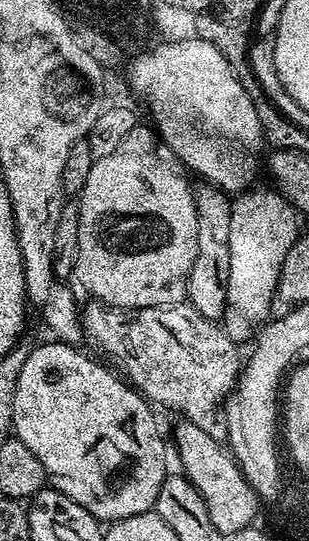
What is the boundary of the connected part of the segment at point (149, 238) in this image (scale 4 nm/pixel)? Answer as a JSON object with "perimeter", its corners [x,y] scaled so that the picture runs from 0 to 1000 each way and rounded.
{"perimeter":[[[443,231],[434,238],[421,238],[421,246],[408,246],[395,268],[382,268],[382,275],[369,275],[369,283],[343,283],[343,290],[307,296],[278,327],[278,342],[262,349],[252,362],[259,399],[252,401],[252,475],[246,477],[239,516],[298,543],[288,547],[307,558],[337,562],[340,569],[350,571],[366,567],[405,571],[566,567],[592,562],[608,542],[615,497],[628,490],[628,475],[641,468],[641,397],[625,340],[608,340],[612,325],[602,322],[602,311],[579,290],[534,268],[531,259],[489,233],[479,235]]]}

